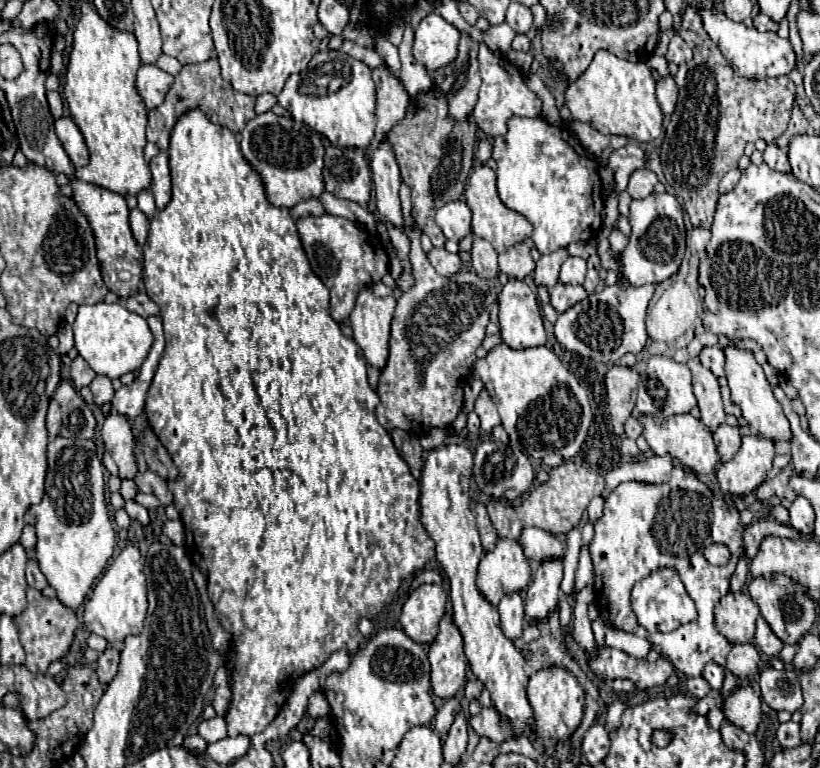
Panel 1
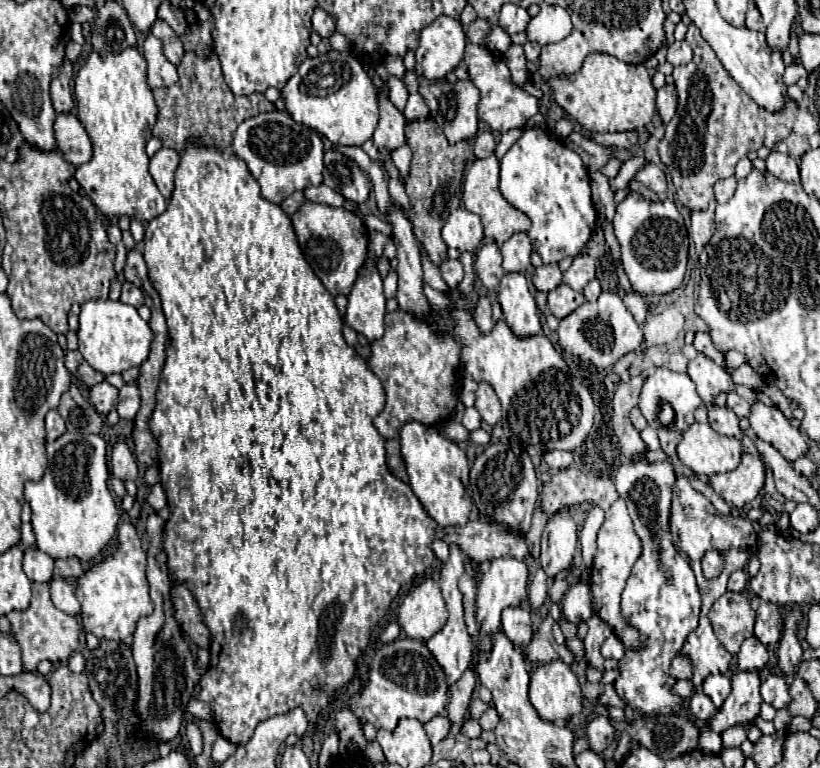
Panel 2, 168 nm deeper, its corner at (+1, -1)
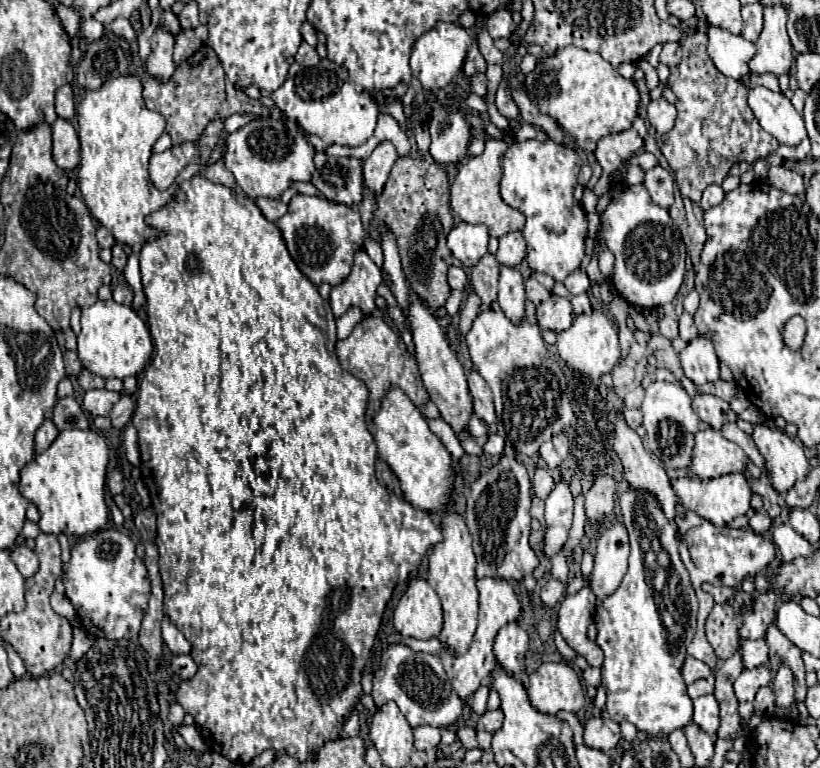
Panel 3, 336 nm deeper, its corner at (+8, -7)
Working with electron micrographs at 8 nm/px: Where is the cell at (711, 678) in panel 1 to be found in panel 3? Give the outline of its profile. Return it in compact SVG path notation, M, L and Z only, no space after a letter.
M704 694L694 700L694 722L708 734L714 734L718 730L718 716L720 708L714 694Z

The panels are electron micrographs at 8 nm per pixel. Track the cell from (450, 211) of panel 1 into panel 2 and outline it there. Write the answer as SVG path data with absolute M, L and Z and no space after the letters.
M465 208L455 210L443 226L443 240L449 248L475 254L483 240L481 218Z

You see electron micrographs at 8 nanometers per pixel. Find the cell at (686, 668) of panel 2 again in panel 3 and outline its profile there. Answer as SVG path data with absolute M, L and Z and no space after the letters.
M688 656L684 660L684 664L682 664L682 678L684 678L686 684L696 682L698 678L710 678L710 676L712 676L712 670L704 662L700 662L700 660L692 658L692 656Z

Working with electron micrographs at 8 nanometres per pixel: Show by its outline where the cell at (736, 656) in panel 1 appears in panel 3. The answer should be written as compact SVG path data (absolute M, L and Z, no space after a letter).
M744 640L740 644L744 668L758 668L768 662L768 644L766 640Z

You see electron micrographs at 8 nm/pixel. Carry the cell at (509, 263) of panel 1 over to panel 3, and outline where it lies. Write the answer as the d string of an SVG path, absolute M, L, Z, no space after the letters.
M510 232L500 238L500 246L496 252L496 260L502 266L516 268L526 256L526 242L522 238L522 232Z

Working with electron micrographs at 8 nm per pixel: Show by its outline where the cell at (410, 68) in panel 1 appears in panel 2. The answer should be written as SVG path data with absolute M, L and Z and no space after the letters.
M409 96L407 108L405 108L405 120L411 122L411 120L425 120L425 118L429 118L429 108L423 102L423 98L421 96Z

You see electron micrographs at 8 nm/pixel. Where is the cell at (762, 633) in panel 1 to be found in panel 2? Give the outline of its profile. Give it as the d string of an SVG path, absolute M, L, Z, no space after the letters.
M757 596L751 598L751 608L757 614L755 620L755 636L765 644L773 646L781 638L781 608L777 604L765 602Z

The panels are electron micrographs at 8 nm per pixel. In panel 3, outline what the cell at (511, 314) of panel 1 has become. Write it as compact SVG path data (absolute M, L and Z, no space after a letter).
M502 266L500 280L498 280L498 304L510 320L524 320L524 280L518 268Z

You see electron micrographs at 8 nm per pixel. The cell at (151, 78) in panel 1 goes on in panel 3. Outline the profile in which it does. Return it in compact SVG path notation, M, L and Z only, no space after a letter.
M156 30L150 40L152 52L146 60L146 72L158 82L170 80L170 76L176 70L176 64L172 60L172 48L174 48L174 36L166 30Z

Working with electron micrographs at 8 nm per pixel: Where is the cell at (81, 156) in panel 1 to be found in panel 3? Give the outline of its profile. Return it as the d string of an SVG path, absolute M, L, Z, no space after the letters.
M56 118L56 122L52 124L52 136L54 162L62 170L74 170L80 164L80 142L74 126L64 118Z

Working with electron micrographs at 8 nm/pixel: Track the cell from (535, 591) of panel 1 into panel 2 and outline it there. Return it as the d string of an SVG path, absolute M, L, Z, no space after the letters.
M561 508L549 516L543 536L541 536L541 566L547 576L553 578L557 572L565 570L573 560L577 548L577 524L569 508Z

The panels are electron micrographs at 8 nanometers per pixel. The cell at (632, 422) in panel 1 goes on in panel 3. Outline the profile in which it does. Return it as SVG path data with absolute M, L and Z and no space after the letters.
M624 408L624 418L626 418L626 424L632 428L632 430L636 430L640 424L642 424L642 414L640 414L640 410L636 410L636 408Z

